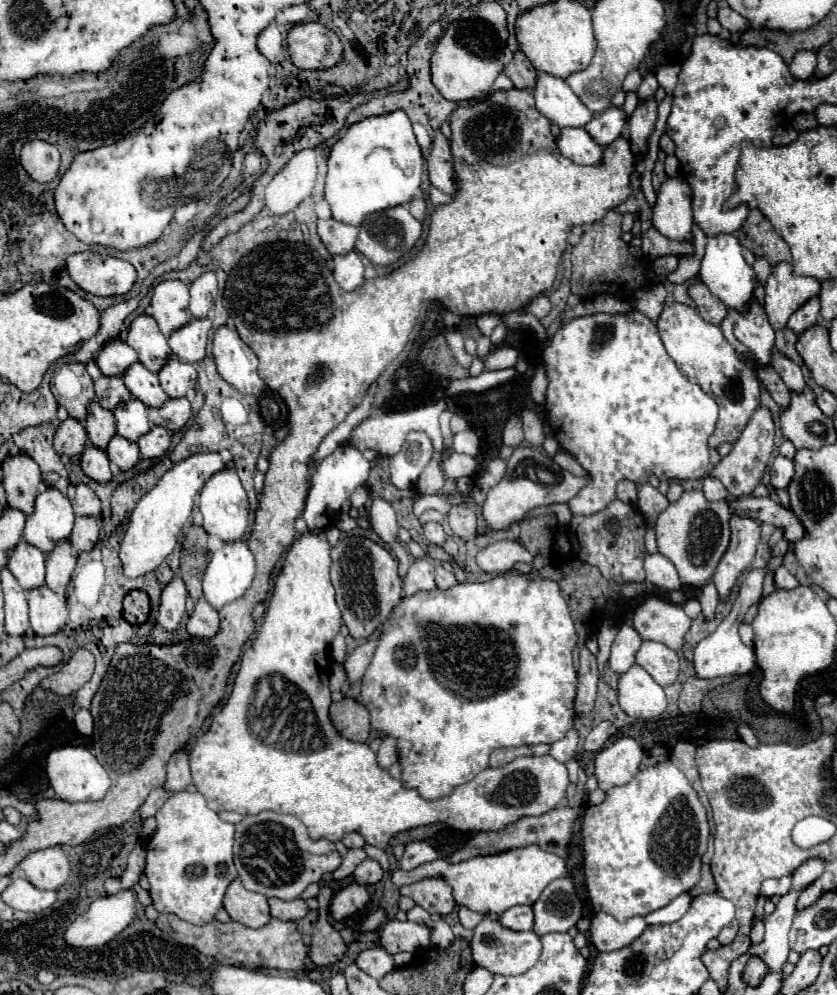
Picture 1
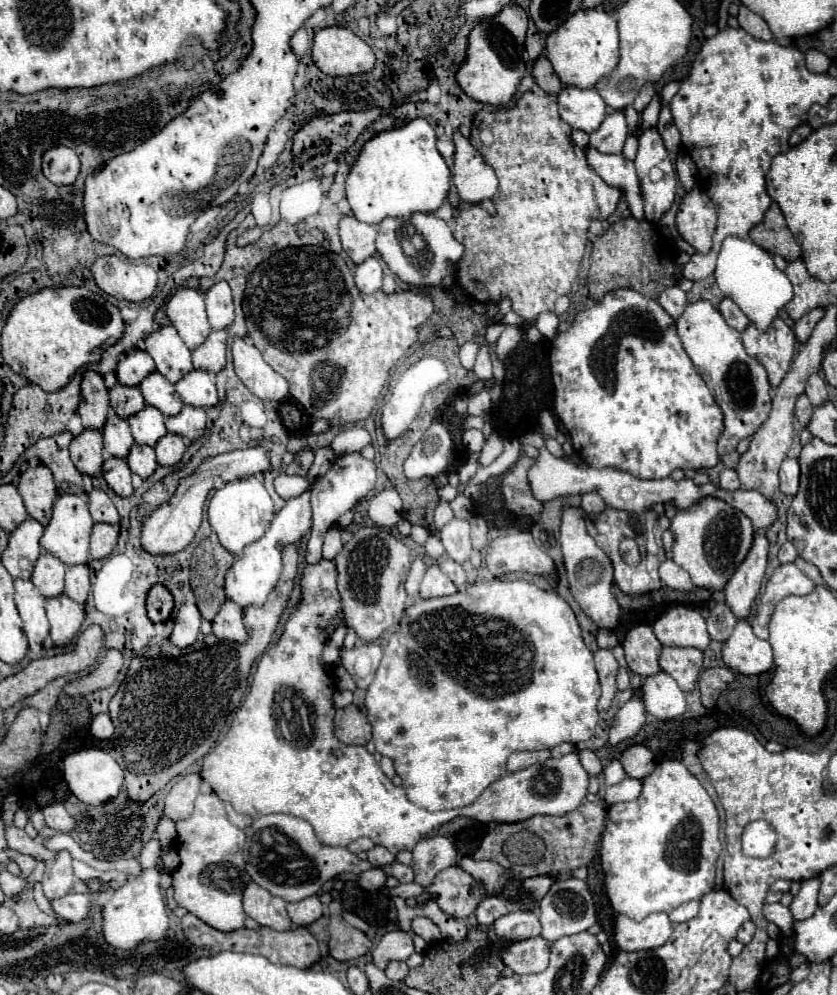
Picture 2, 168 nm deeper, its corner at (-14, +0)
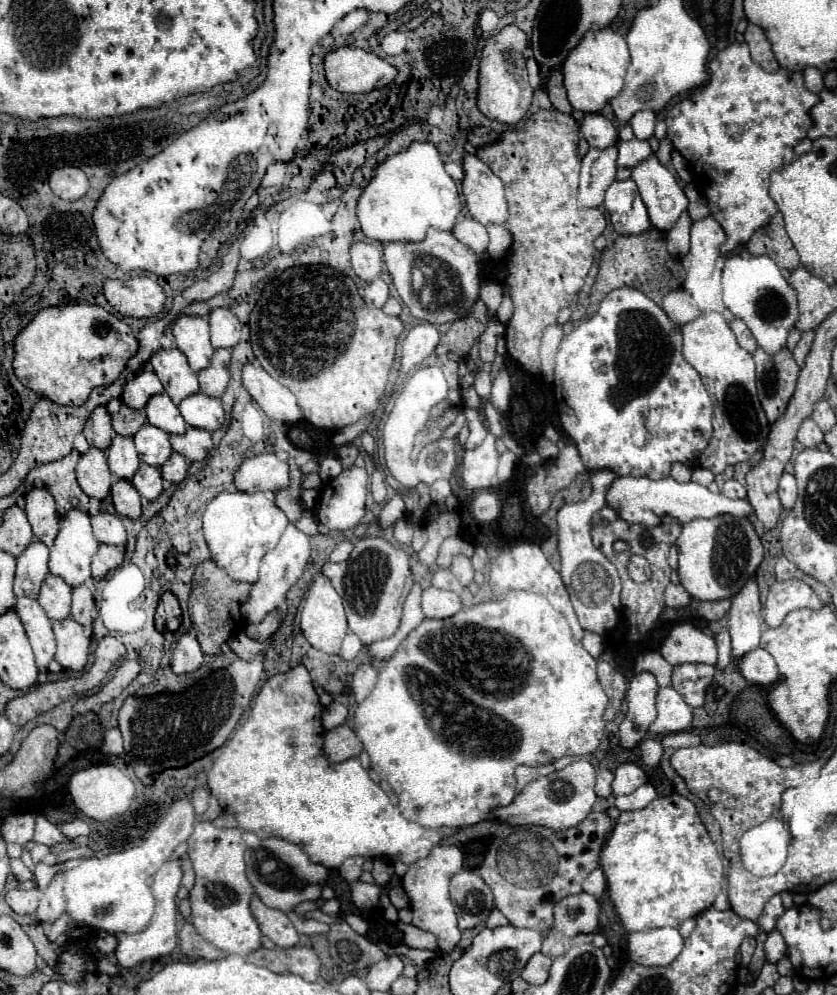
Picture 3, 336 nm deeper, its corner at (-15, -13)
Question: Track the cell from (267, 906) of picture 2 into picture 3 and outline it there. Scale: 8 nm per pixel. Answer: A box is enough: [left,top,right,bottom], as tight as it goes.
[251,895,299,947]

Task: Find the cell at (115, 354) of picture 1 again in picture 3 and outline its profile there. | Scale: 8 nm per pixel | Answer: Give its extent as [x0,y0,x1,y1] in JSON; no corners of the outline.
[121,371,163,411]

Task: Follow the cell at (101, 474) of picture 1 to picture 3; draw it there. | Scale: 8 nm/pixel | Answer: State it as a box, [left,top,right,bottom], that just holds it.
[111,479,141,519]

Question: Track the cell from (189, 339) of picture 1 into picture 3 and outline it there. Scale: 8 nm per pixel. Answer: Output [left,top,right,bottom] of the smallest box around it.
[199,349,231,397]

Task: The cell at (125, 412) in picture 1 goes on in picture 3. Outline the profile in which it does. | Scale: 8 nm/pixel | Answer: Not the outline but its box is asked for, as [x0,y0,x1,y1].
[135,423,173,467]

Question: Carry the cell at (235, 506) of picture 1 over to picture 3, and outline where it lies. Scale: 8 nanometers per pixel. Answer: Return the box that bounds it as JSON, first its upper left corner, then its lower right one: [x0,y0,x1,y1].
[203,491,289,583]

